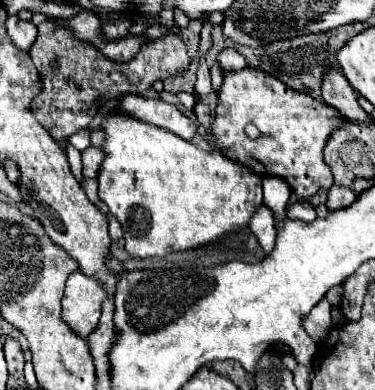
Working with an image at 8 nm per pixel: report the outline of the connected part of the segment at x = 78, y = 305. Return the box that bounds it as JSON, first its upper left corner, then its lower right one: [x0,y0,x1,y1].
[61,272,107,338]

